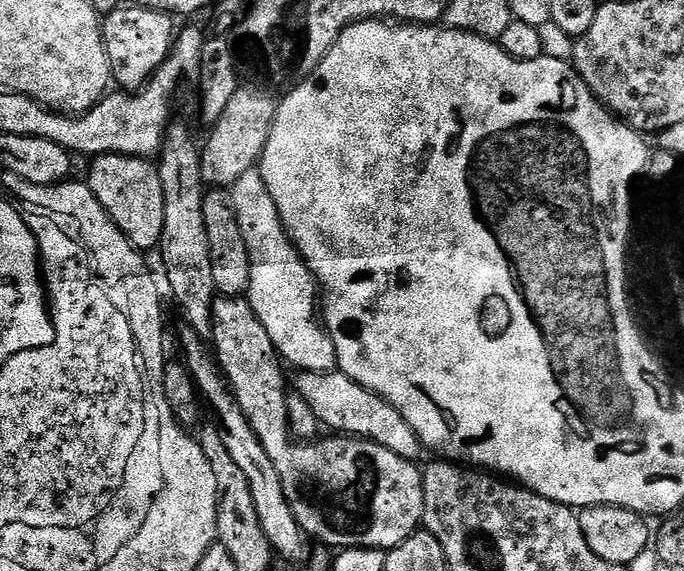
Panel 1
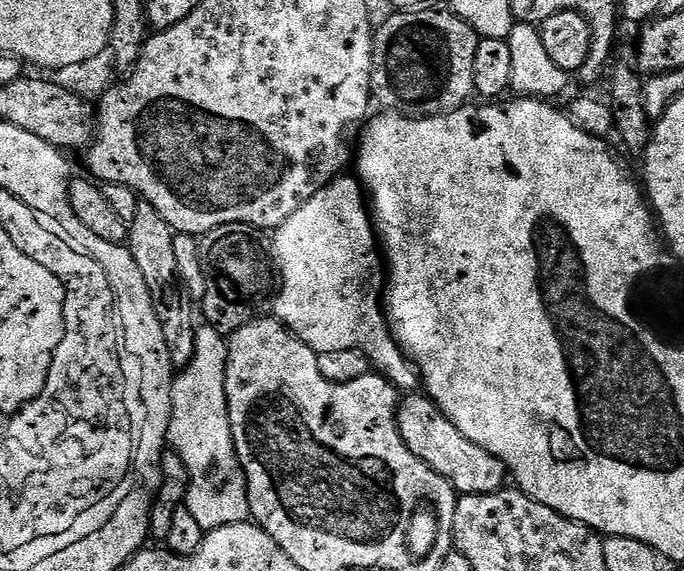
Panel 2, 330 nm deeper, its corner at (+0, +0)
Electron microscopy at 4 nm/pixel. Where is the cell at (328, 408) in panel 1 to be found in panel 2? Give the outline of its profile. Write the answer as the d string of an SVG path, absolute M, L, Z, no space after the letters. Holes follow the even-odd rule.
M408 394L399 401L396 409L396 421L402 438L410 450L426 466L433 468L442 478L446 478L455 486L457 493L465 496L474 494L490 494L499 492L510 480L510 473L502 461L494 458L482 446L478 446L454 426L454 422L438 407L436 401L424 394Z

